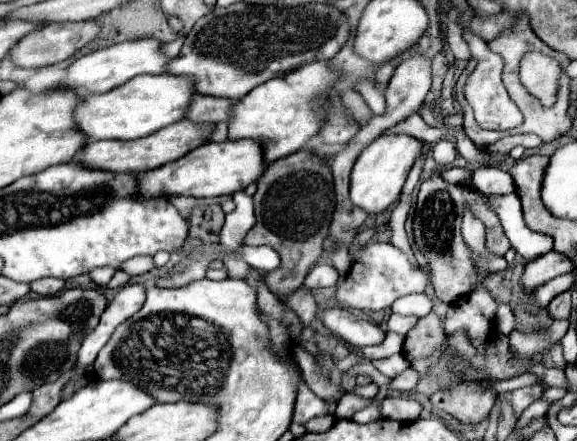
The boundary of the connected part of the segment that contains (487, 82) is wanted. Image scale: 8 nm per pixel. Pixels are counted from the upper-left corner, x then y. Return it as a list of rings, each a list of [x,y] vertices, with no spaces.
[[[465,33],[465,39],[471,47],[471,57],[477,59],[477,67],[471,73],[467,87],[465,87],[465,97],[471,103],[473,111],[475,111],[475,119],[479,125],[483,125],[484,129],[506,131],[510,128],[519,126],[523,122],[523,115],[517,105],[511,101],[511,97],[507,95],[507,89],[501,83],[501,71],[503,71],[503,59],[501,55],[493,53],[485,41],[481,41],[475,35]]]

